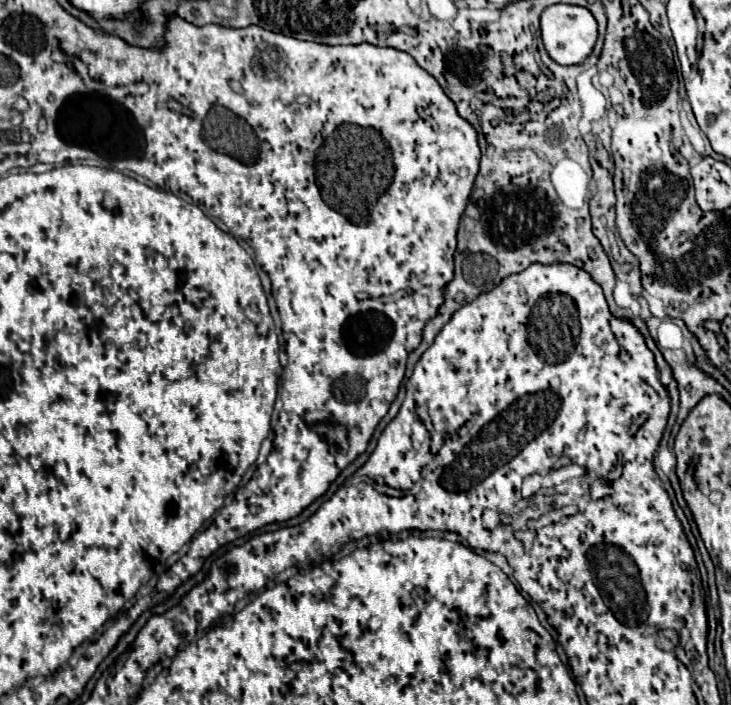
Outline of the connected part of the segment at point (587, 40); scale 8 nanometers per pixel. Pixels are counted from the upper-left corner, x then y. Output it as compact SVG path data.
M553 4L541 14L541 38L545 50L557 64L581 64L593 50L597 40L597 24L587 8L575 4Z

